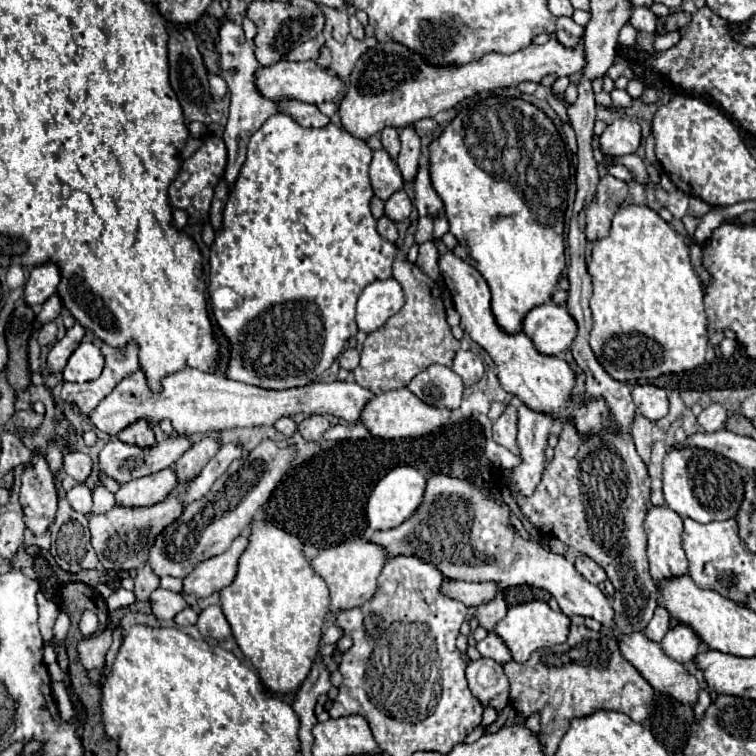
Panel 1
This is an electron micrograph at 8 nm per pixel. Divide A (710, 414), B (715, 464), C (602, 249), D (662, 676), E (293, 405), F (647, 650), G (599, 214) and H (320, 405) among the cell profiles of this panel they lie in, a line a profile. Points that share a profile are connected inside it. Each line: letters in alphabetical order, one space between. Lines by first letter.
A
B
C
D F
E H
G

